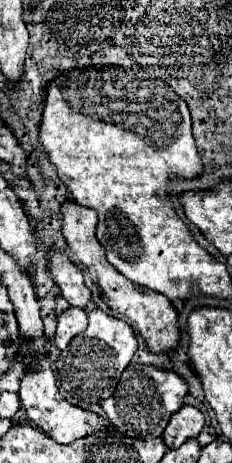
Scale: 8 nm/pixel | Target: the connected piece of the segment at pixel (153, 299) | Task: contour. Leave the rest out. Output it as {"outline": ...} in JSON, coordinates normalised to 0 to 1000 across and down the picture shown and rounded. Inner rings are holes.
{"outline":[[[280,436],[263,445],[272,458],[272,510],[297,527],[297,536],[332,549],[332,557],[366,570],[384,583],[384,596],[401,613],[427,618],[435,639],[453,657],[530,683],[547,683],[565,695],[582,695],[599,721],[625,734],[625,747],[685,765],[685,760],[728,760],[772,752],[780,717],[772,717],[772,691],[763,691],[763,670],[737,661],[737,652],[703,635],[668,635],[659,626],[616,631],[616,622],[582,618],[565,605],[547,605],[530,592],[513,592],[453,557],[444,531],[409,514],[409,488],[418,488],[418,462],[392,449],[358,449],[323,436]]]}

